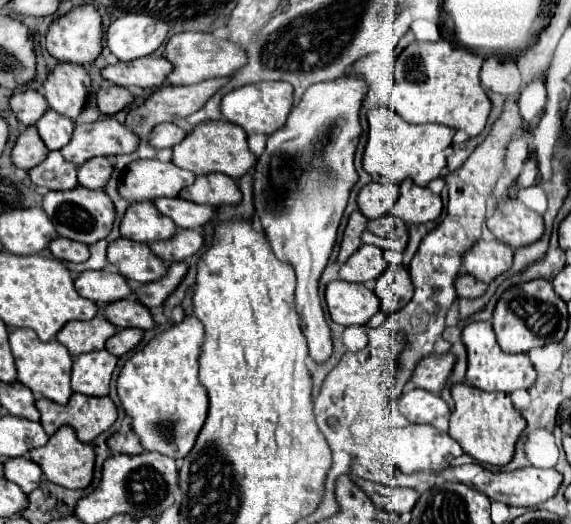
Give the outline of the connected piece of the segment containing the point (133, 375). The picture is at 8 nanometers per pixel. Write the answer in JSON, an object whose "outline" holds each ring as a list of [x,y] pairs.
{"outline":[[[194,314],[184,316],[180,324],[172,324],[168,330],[156,334],[122,366],[118,374],[118,396],[124,412],[132,418],[132,432],[140,438],[144,450],[158,452],[170,458],[184,458],[192,450],[208,412],[208,392],[198,380],[198,354],[202,338],[204,326],[200,324],[200,320]]]}

